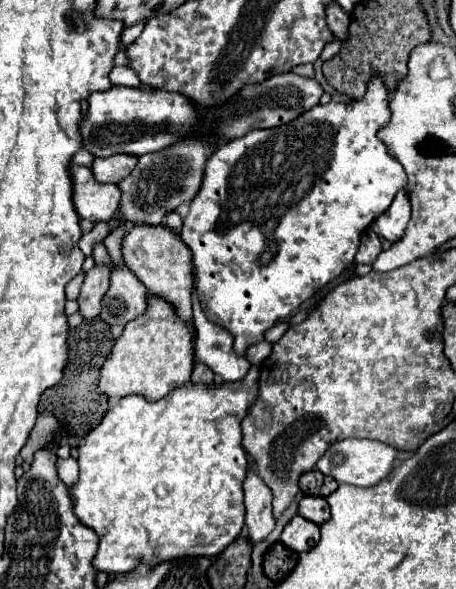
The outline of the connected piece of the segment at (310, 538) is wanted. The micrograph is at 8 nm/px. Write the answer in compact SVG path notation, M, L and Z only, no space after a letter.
M294 515L282 531L282 543L298 553L312 549L320 539L320 527L302 515Z

